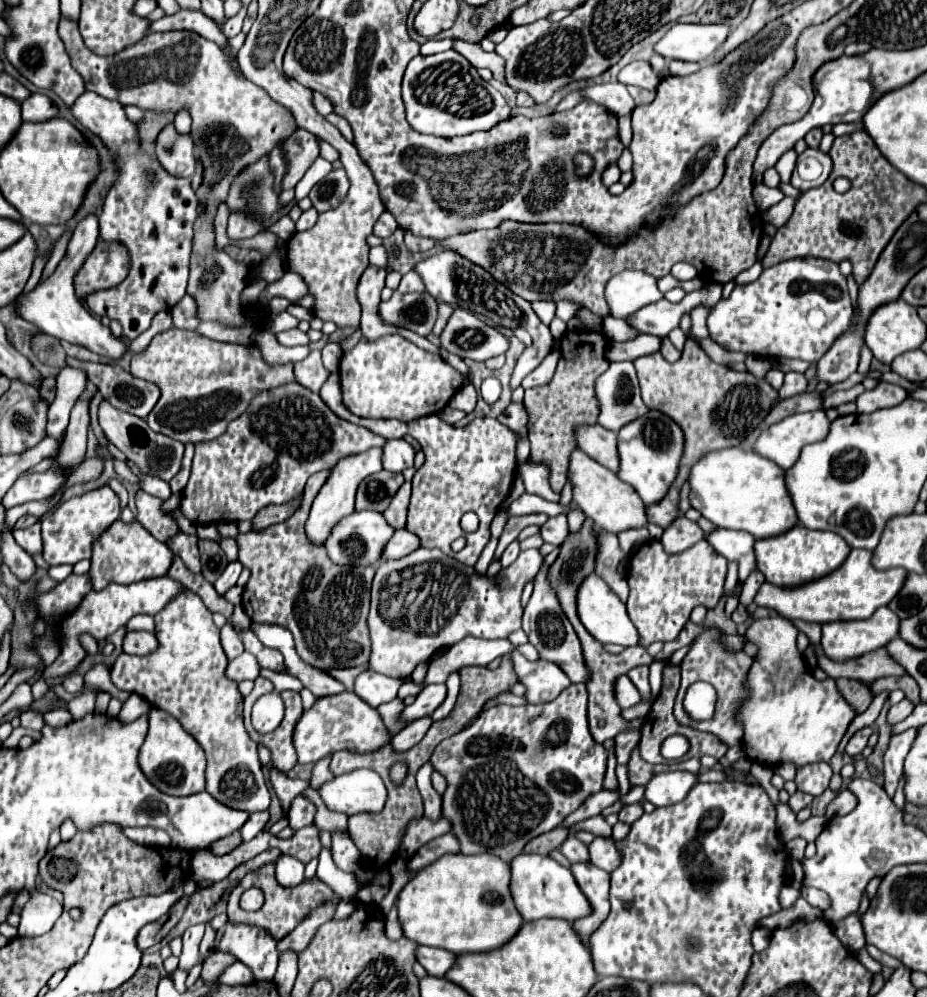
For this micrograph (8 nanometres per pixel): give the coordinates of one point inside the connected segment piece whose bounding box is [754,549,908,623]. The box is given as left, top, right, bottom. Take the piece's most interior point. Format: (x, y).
(856, 590)

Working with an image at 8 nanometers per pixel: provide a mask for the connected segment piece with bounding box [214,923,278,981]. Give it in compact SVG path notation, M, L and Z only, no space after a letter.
M233 925L231 929L220 929L216 935L216 949L228 949L238 961L246 963L256 981L272 981L278 967L276 941L256 927Z

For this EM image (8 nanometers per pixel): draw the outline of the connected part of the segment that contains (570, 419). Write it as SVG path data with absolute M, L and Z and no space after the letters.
M567 330L560 343L560 359L552 383L534 391L526 391L524 395L524 407L528 413L528 439L532 445L530 459L550 465L550 485L554 491L564 487L570 455L574 449L578 449L576 427L598 423L600 405L594 383L610 365L606 359L608 342L604 334L589 336L588 331Z

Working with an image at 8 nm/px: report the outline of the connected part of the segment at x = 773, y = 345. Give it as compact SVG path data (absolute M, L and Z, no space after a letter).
M800 257L788 259L774 267L762 271L762 275L748 283L736 285L730 297L720 299L708 313L708 331L710 337L722 345L726 351L742 351L758 357L786 357L786 359L804 359L816 363L834 339L848 327L854 307L848 293L846 277L840 273L838 263L820 257Z

